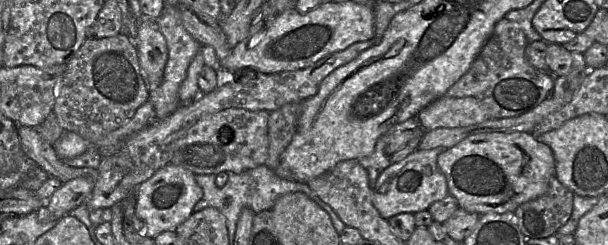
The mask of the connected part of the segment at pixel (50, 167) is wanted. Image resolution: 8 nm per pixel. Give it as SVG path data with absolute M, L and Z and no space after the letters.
M18 126L17 133L23 153L50 177L56 177L62 183L77 177L91 177L96 181L98 177L97 169L74 167L66 164L57 156L54 147L41 137L37 128Z

